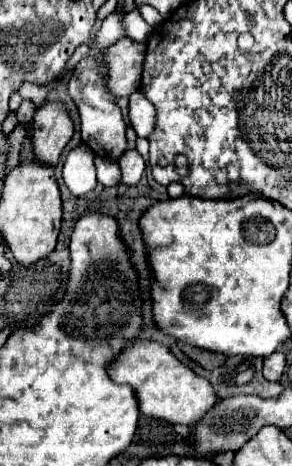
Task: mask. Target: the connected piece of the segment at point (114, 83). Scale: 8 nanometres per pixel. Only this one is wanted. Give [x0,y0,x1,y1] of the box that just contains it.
[106,39,144,99]

